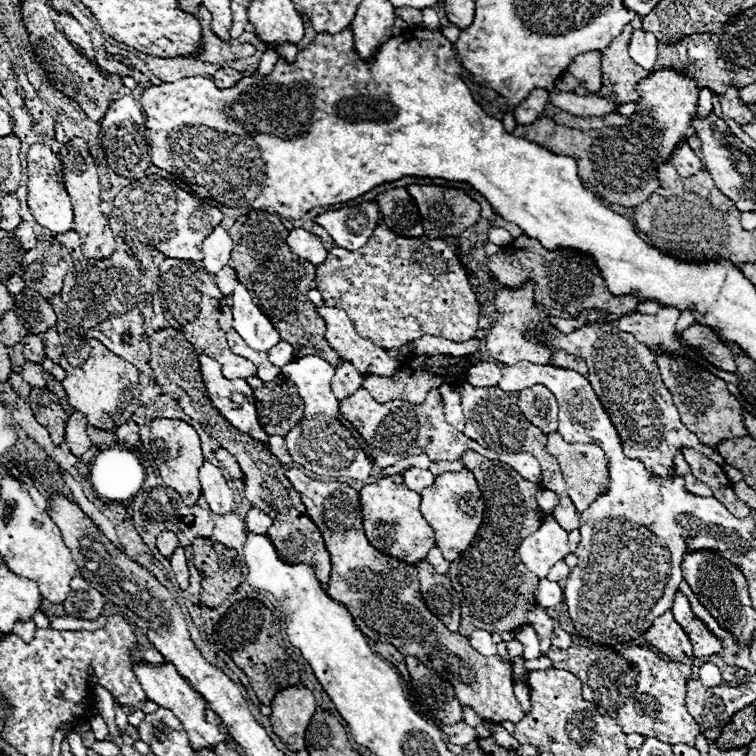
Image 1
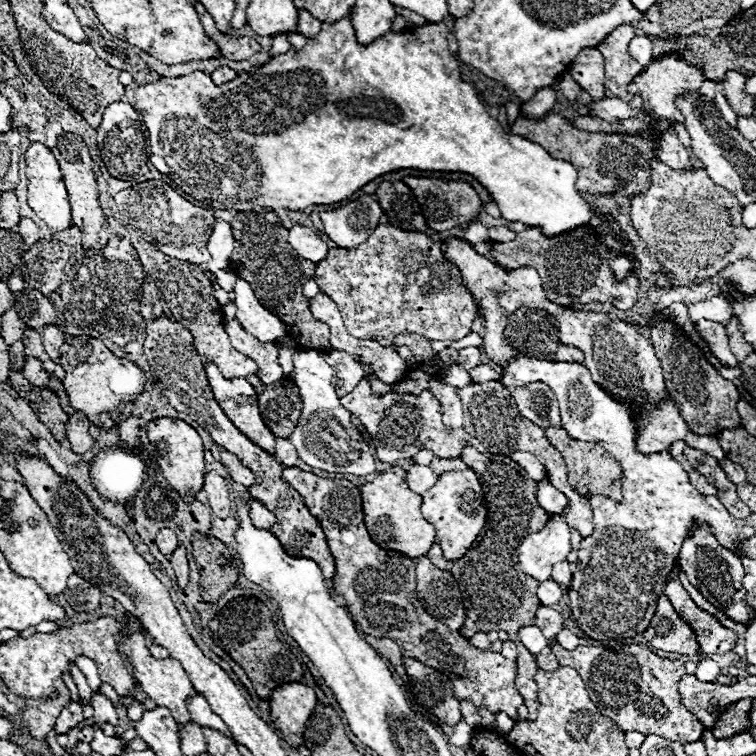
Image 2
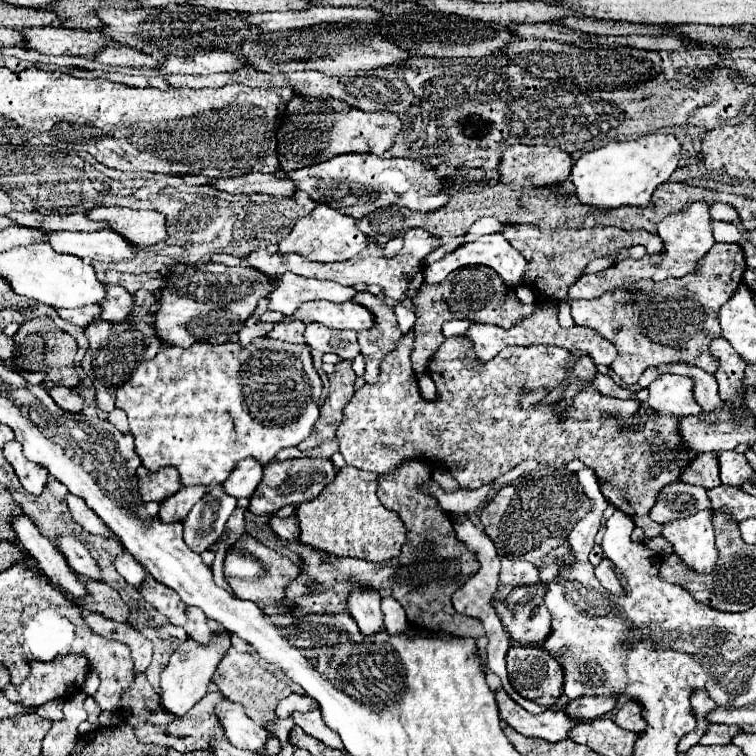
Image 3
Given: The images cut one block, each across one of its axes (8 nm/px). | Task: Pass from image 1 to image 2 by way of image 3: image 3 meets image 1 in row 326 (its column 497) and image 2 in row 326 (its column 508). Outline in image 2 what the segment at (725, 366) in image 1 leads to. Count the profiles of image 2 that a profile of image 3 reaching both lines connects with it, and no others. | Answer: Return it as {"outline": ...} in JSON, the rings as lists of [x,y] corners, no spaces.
{"outline":[[[698,320],[696,322],[696,330],[700,332],[700,336],[706,340],[706,344],[710,346],[712,354],[724,364],[734,368],[738,364],[738,360],[734,358],[730,344],[728,344],[728,334],[726,334],[726,326],[712,322],[712,320]]]}

